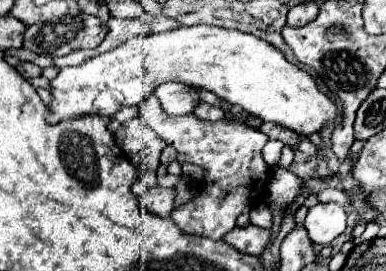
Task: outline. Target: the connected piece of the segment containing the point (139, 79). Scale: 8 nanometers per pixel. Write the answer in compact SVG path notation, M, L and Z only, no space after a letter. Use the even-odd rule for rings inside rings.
M200 24L136 36L78 66L60 68L58 76L50 80L52 102L48 106L48 124L88 114L114 116L122 106L138 106L164 82L206 88L232 106L240 106L264 122L276 122L302 136L318 132L328 120L336 118L334 102L316 88L314 78L290 64L272 44L240 30Z

